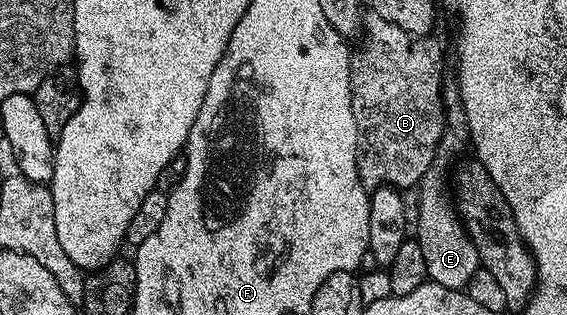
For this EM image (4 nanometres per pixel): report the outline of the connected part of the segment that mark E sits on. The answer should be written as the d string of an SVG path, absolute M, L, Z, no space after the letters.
M431 168L423 176L418 193L418 234L416 240L420 244L420 252L424 252L424 265L428 267L427 279L436 284L444 284L444 288L465 291L472 276L480 268L478 249L468 236L461 218L456 213L452 182L442 170Z

